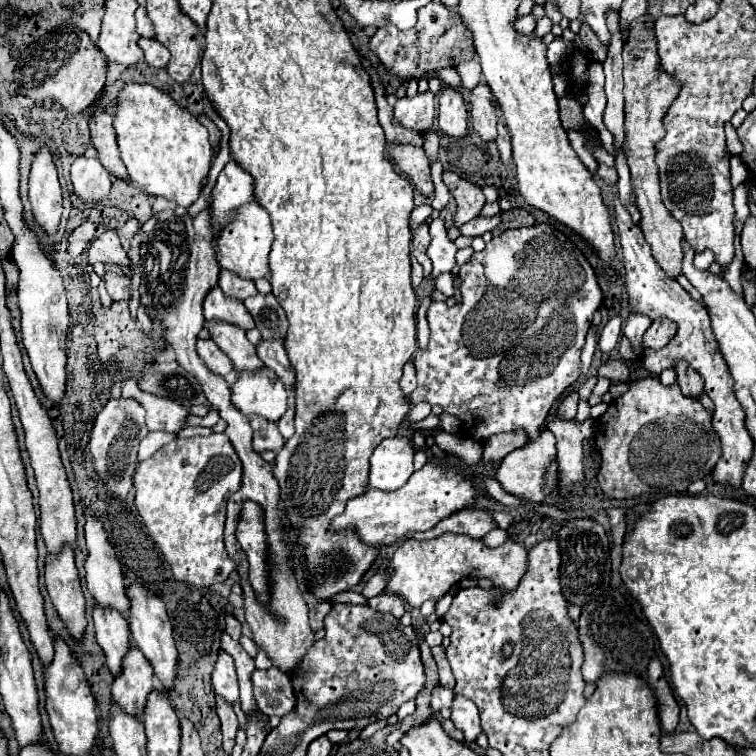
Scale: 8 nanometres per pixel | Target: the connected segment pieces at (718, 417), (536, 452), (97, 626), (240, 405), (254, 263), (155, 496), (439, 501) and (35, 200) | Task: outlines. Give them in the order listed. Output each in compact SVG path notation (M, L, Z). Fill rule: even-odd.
M610 184L610 188L614 192L616 226L618 226L618 238L620 238L620 248L622 248L622 256L624 256L624 270L626 270L624 278L626 278L626 290L628 290L628 300L630 300L628 308L634 308L650 318L668 316L670 320L674 320L678 324L678 334L674 336L674 340L658 352L644 352L642 364L646 370L660 374L664 368L672 368L676 360L686 360L704 378L704 390L708 392L708 396L714 402L712 426L722 440L722 456L720 456L718 464L714 466L712 476L716 482L740 486L744 466L752 456L752 438L744 426L744 410L734 396L734 390L732 390L734 380L730 376L724 356L720 354L718 342L712 334L708 312L706 312L704 304L696 302L678 282L674 282L674 278L668 278L666 272L658 266L658 262L652 256L650 244L644 240L640 226L632 224L628 210L622 206L622 202L618 198L618 186Z
M542 430L540 436L532 442L526 444L524 448L518 448L510 452L498 472L496 480L502 484L502 488L508 494L514 494L518 498L526 498L532 502L544 502L546 496L550 496L554 490L558 490L558 464L556 464L556 438L550 430Z
M98 604L92 610L96 642L106 654L106 664L116 676L120 672L120 662L130 650L130 630L126 618L114 608L100 608Z
M270 368L258 372L240 372L232 386L232 402L244 414L260 414L276 422L286 412L288 392L282 380Z
M256 202L242 204L236 210L236 218L228 224L222 226L218 234L218 254L220 254L220 266L232 272L238 272L238 276L246 276L248 280L256 278L266 278L268 276L268 254L272 246L274 234L272 234L272 224L268 212L262 210Z
M222 434L198 436L198 438L176 438L166 448L160 448L152 458L138 464L134 474L136 488L136 508L154 538L154 542L164 552L174 578L188 582L192 586L212 586L212 582L224 582L236 564L224 548L224 520L226 520L226 500L242 484L242 462L232 448L230 440Z
M424 464L424 468L416 470L410 480L392 492L382 490L366 490L366 494L348 500L346 510L334 518L332 530L354 526L360 540L366 544L394 544L396 540L404 538L406 532L412 530L430 530L442 520L444 516L452 516L462 508L468 508L478 498L478 488L474 488L472 480L464 476L462 470L444 464Z
M42 146L32 160L30 202L38 226L42 226L48 234L54 234L58 230L62 214L62 190L48 146Z

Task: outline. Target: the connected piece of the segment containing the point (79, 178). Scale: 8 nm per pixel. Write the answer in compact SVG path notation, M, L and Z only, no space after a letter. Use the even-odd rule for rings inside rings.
M76 158L70 170L74 192L84 202L104 200L110 194L110 174L102 168L98 158Z

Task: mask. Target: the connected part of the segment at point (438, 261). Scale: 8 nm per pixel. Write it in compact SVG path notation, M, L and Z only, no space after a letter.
M438 218L438 220L432 220L430 224L430 246L428 246L428 256L434 264L434 270L432 270L432 278L436 278L438 274L442 272L450 272L456 268L456 244L448 238L448 232L446 232L446 226L444 222Z

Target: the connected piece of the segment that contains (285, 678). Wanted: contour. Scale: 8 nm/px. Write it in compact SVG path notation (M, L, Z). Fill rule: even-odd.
M272 666L268 670L256 670L252 674L254 698L258 708L266 716L286 716L294 710L292 680L286 672Z

